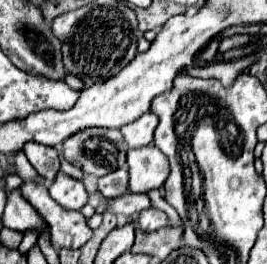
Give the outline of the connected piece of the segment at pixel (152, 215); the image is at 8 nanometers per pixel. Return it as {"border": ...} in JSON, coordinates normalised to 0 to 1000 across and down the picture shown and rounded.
{"border":[[[581,784],[566,792],[543,792],[536,807],[521,807],[521,867],[536,883],[566,883],[566,875],[588,875],[603,860],[625,852],[625,814]]]}

